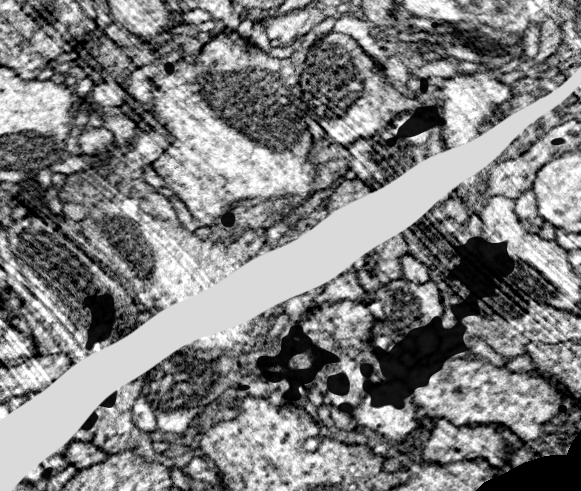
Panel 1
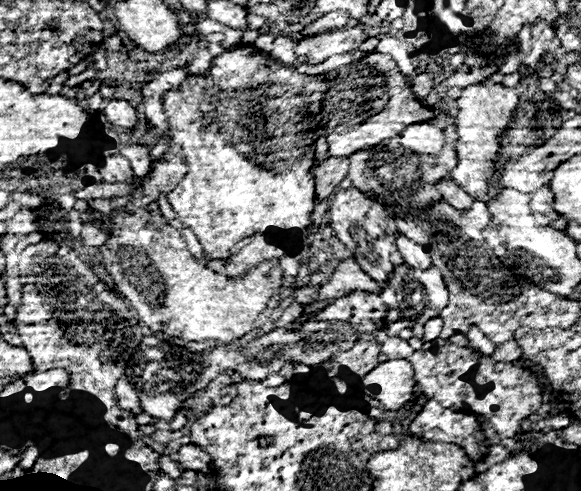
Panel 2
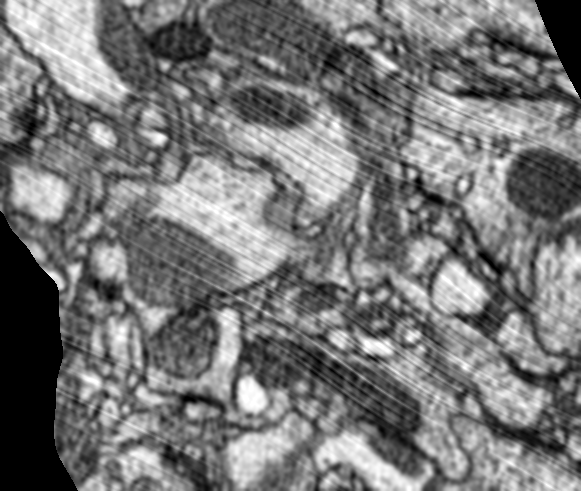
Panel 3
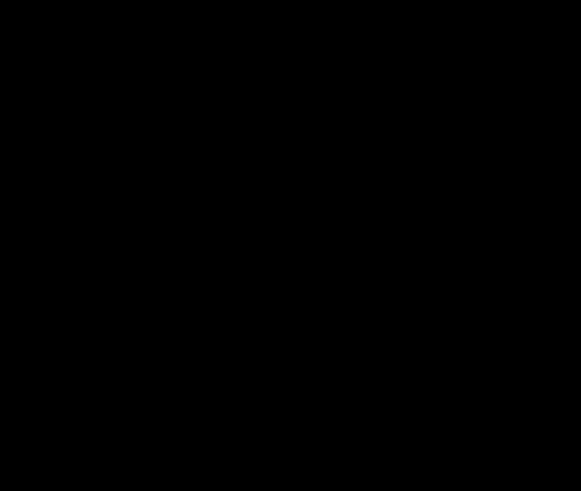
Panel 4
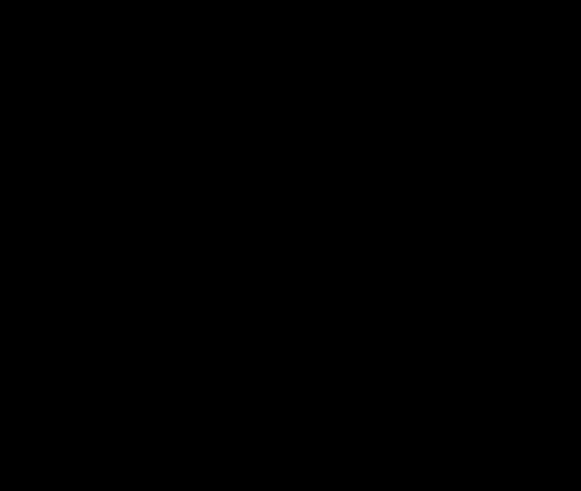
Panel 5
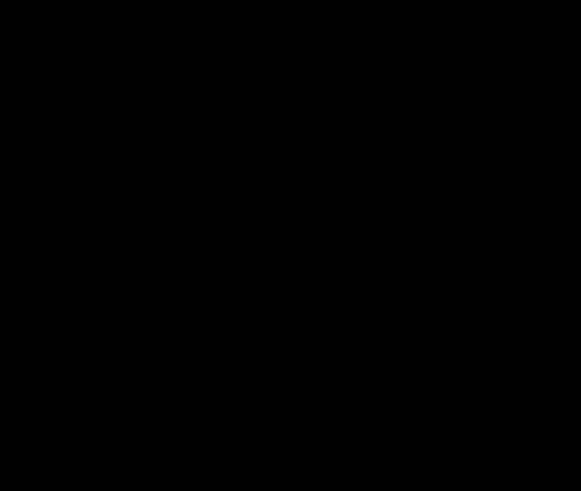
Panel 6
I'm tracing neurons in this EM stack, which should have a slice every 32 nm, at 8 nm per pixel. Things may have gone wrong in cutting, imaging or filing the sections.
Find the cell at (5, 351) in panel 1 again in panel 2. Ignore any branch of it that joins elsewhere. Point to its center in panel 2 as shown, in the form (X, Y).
(7, 361)

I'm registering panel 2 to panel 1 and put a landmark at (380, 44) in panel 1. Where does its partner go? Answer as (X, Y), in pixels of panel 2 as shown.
(415, 63)

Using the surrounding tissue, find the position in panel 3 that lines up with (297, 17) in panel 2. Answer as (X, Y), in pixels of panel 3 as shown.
(78, 333)

